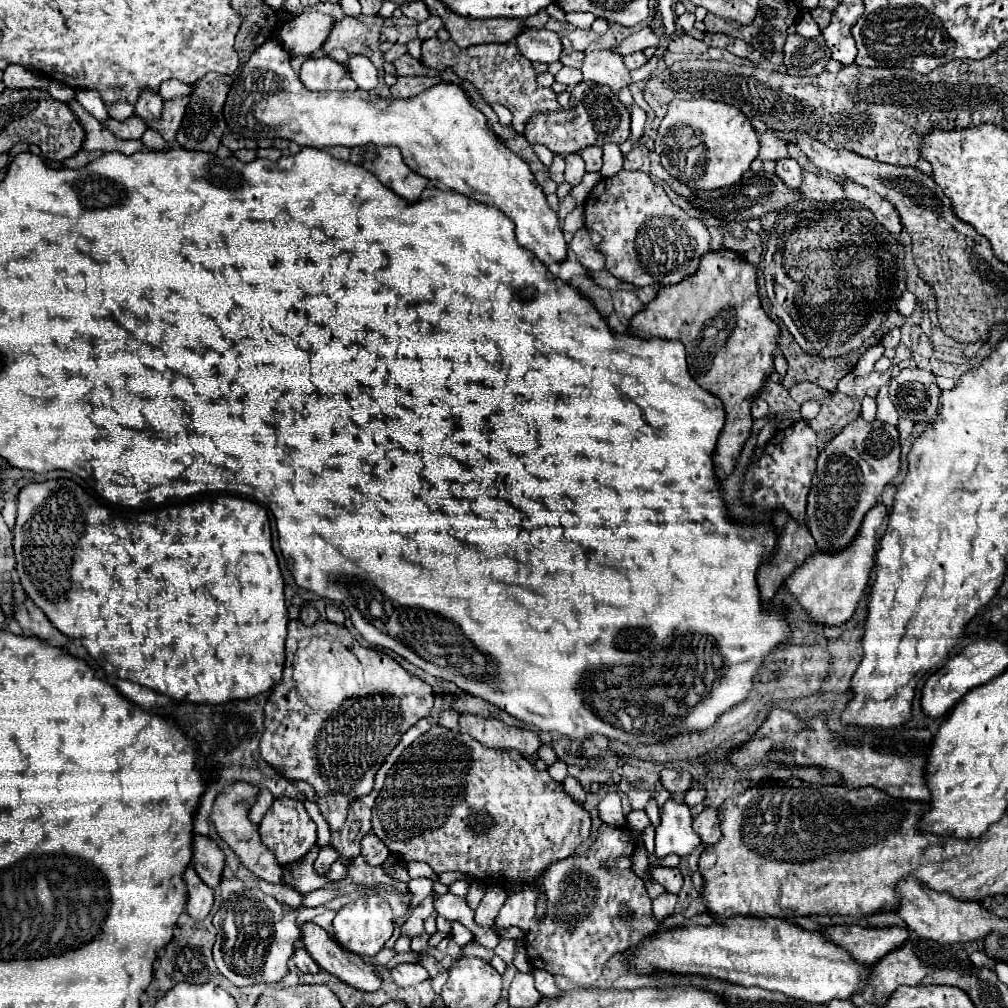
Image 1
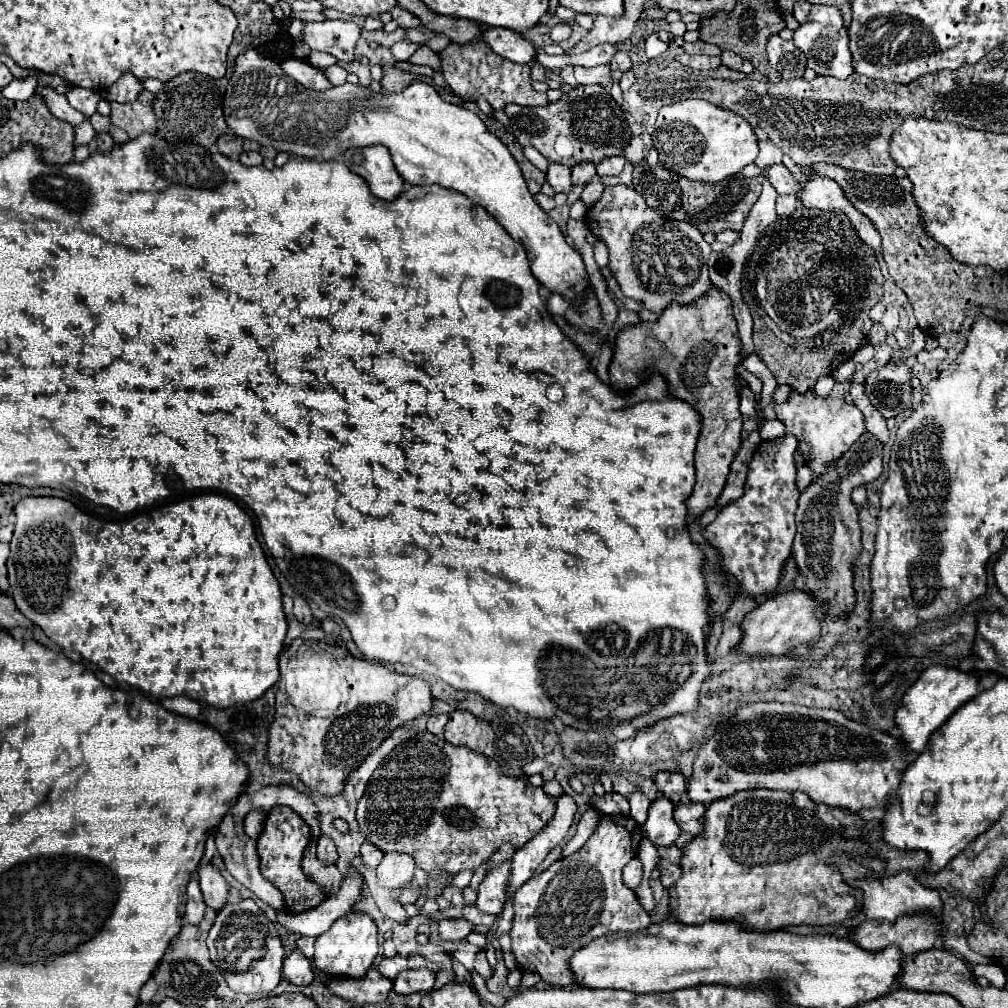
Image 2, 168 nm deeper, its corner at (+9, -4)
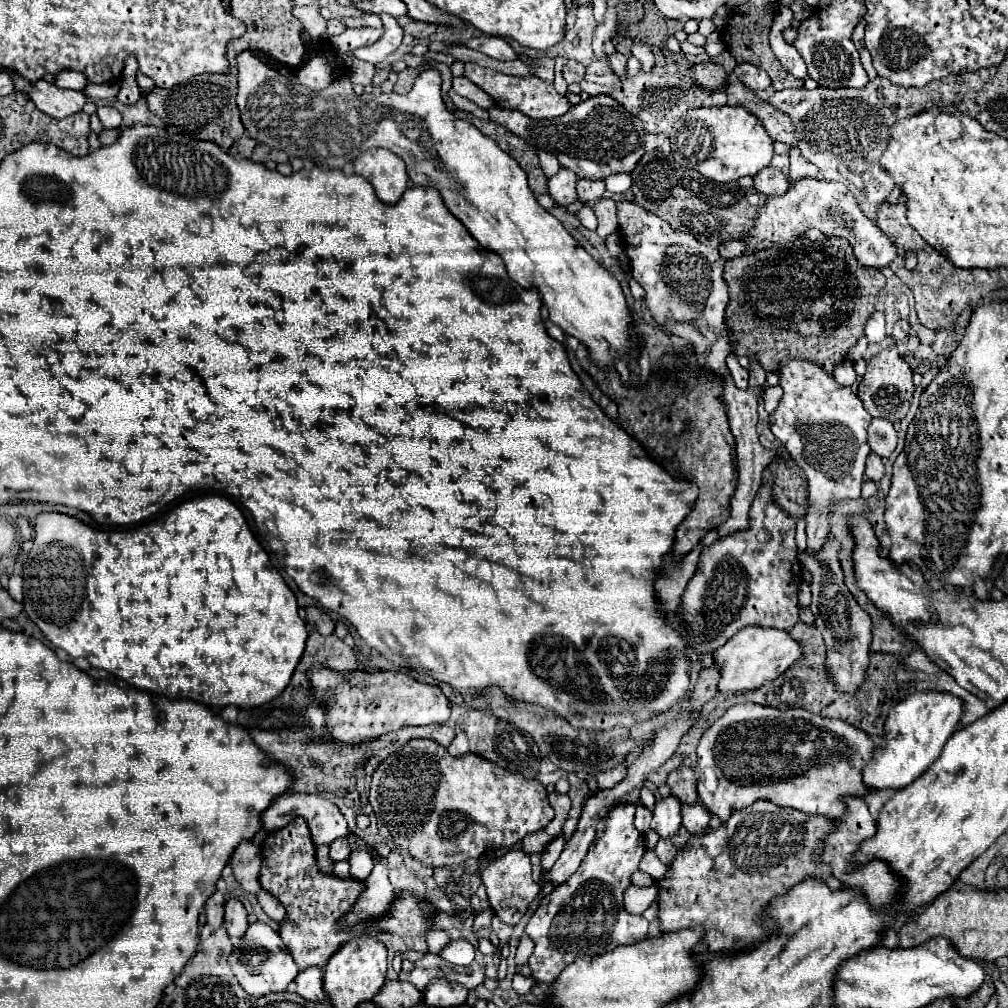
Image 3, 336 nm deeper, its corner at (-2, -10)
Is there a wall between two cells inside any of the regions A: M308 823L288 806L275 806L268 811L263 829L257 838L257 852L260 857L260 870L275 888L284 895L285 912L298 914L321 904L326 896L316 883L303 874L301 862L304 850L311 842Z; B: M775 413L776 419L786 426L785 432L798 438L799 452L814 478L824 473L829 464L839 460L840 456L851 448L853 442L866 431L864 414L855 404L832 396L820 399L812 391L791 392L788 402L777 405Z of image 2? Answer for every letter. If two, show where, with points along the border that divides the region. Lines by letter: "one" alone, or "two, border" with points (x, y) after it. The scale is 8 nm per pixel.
A: one
B: one

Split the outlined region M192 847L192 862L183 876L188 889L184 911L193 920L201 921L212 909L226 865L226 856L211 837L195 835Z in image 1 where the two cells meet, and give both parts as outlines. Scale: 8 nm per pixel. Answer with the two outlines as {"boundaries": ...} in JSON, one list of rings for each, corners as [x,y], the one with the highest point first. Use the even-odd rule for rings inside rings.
{"boundaries":[[[[195,835],[193,858],[190,865],[196,868],[201,880],[214,890],[218,890],[226,865],[225,853],[219,849],[211,837]]],[[[192,865],[185,869],[183,881],[188,889],[187,903],[184,906],[185,914],[196,921],[204,920],[212,909],[217,890],[209,888]]]]}

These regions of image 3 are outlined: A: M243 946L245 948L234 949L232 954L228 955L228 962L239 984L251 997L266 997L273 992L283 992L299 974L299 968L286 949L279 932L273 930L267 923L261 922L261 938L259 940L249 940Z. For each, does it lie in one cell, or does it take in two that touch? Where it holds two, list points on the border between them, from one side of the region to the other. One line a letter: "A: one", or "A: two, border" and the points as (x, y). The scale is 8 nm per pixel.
A: one

